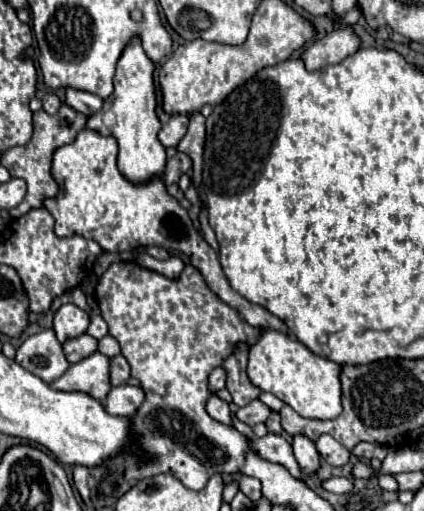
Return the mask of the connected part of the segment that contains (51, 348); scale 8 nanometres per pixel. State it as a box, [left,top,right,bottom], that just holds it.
[17,329,69,383]

